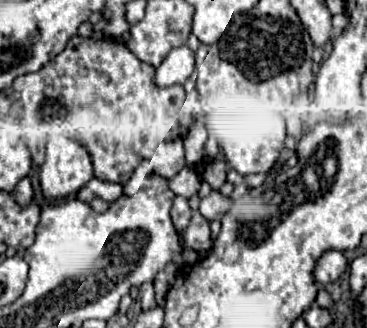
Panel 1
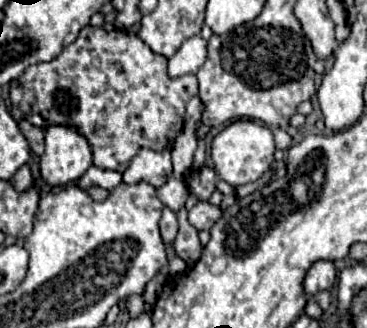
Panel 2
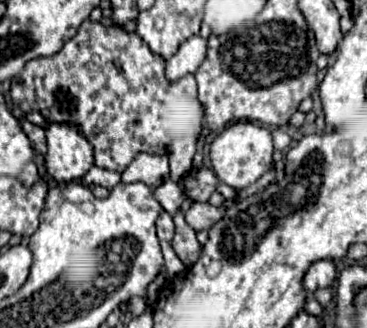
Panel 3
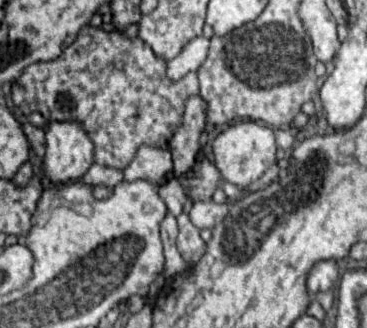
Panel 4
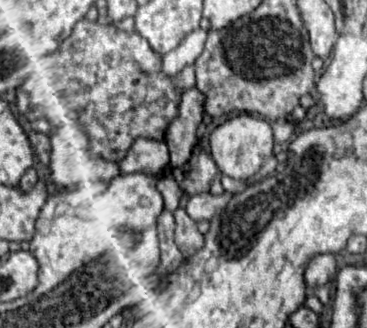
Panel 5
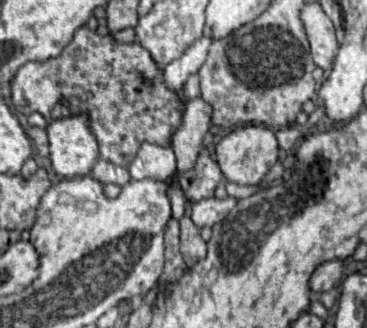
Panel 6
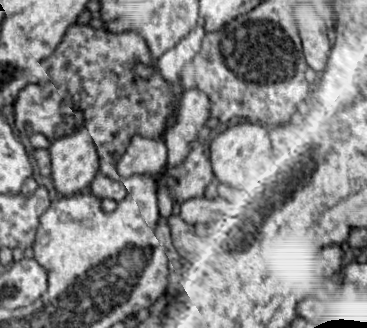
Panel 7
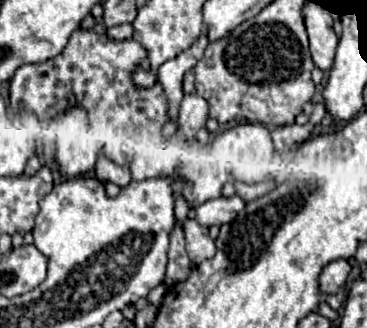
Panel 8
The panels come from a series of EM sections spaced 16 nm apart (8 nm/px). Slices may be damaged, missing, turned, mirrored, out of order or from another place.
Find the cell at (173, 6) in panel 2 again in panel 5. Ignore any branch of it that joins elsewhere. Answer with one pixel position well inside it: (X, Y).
(176, 10)

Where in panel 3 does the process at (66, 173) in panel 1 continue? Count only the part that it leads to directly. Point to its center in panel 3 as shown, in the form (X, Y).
(70, 153)

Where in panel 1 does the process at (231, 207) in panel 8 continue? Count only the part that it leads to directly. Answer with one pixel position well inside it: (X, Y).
(216, 207)

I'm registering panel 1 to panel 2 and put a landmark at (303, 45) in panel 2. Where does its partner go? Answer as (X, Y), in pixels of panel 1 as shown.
(301, 34)

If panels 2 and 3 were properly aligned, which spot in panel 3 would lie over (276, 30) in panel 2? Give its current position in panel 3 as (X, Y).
(278, 26)

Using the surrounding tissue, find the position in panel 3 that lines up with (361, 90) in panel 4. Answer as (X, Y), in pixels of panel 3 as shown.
(362, 85)

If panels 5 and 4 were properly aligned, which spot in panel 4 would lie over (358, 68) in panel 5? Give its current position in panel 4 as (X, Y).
(362, 75)

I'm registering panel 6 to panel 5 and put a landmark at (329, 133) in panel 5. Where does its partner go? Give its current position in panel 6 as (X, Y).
(332, 137)

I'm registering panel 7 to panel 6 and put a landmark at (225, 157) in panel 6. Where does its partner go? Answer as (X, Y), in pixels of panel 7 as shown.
(218, 155)

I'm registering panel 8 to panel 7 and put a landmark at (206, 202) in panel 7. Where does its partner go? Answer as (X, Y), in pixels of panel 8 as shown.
(222, 203)

